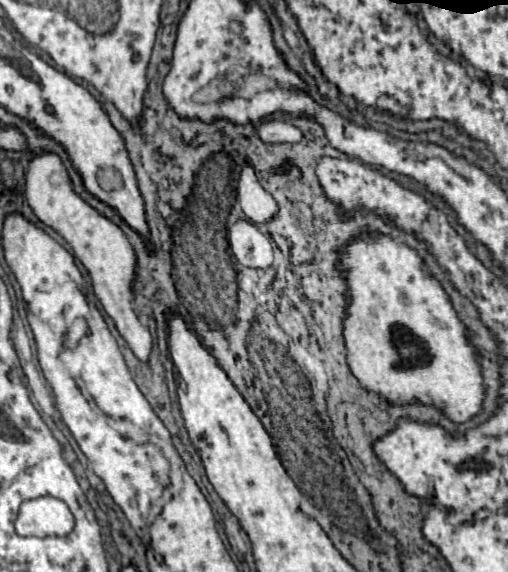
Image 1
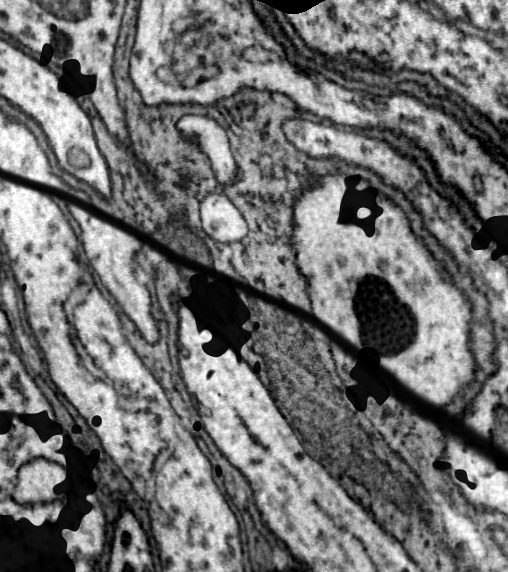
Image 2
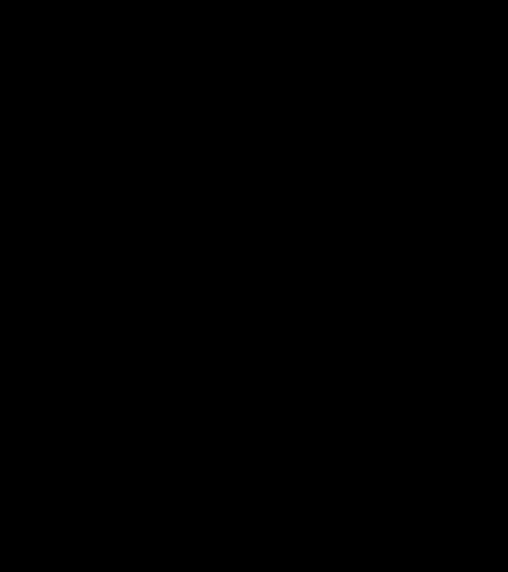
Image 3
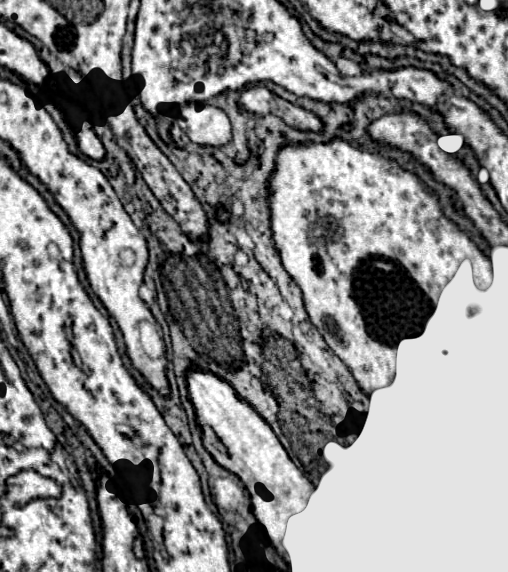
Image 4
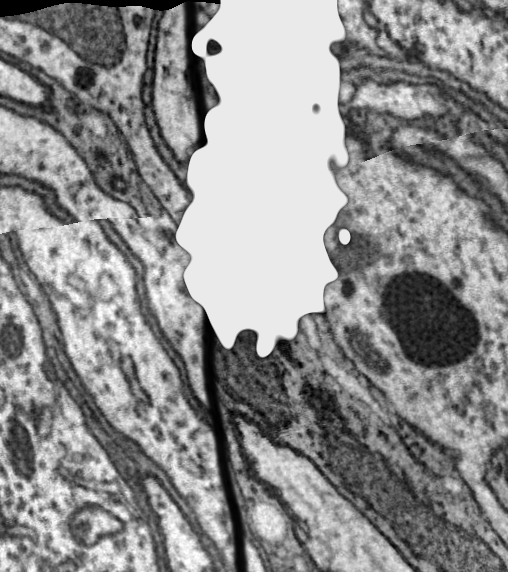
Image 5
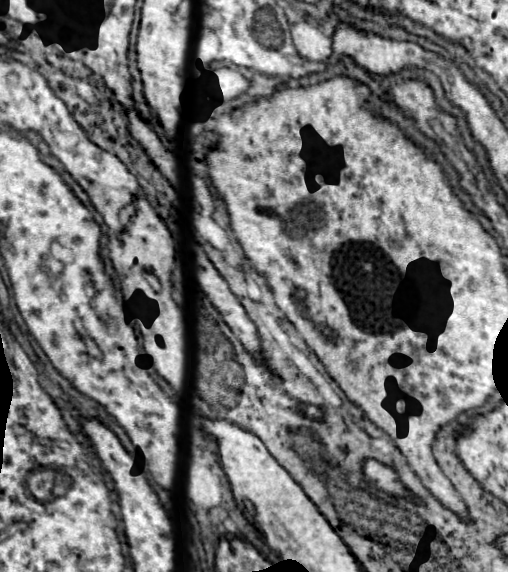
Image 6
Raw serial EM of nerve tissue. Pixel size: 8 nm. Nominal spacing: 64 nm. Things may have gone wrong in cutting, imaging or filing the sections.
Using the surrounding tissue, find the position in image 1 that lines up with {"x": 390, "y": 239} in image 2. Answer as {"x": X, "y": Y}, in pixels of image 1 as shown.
{"x": 414, "y": 273}

